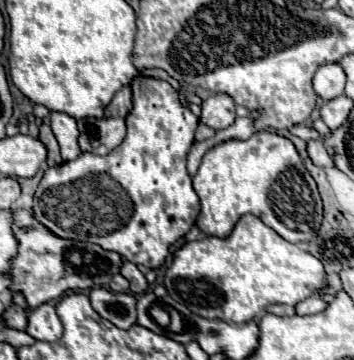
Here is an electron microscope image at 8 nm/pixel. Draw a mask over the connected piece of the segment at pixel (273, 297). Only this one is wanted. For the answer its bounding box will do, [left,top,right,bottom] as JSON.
[165,214,327,324]

